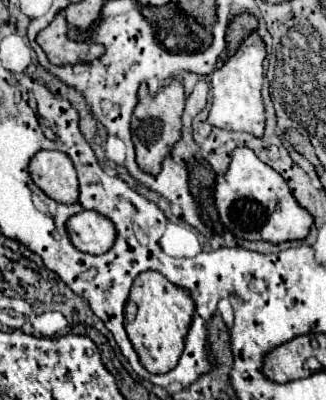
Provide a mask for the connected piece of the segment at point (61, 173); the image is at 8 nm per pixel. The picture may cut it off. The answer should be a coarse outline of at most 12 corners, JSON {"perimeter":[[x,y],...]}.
{"perimeter":[[39,151],[29,163],[33,183],[71,205],[79,181],[67,153]]}

